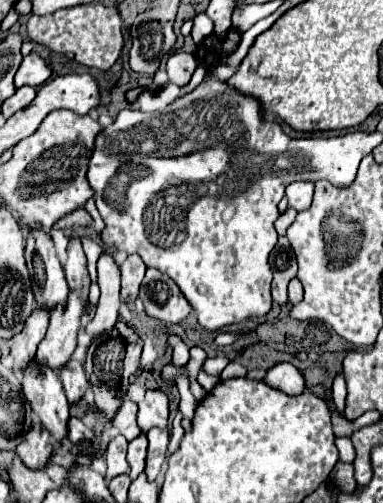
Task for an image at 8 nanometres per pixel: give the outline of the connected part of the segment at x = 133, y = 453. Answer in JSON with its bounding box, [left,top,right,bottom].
[128,435,148,479]

